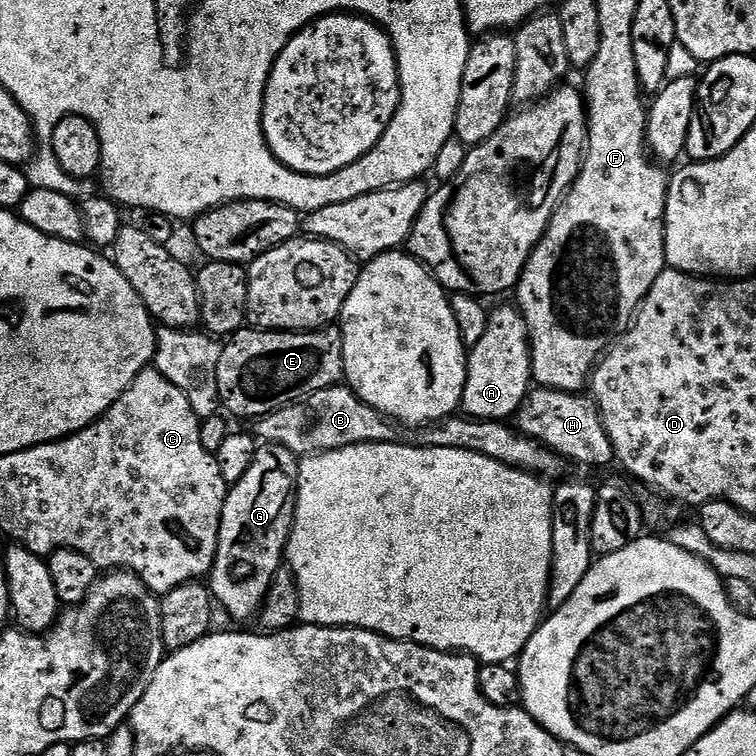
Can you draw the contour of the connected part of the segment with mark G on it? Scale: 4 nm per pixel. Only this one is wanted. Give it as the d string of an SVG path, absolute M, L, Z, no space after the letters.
M277 444L257 447L256 457L237 484L228 489L222 506L222 522L216 561L210 573L210 589L215 603L236 620L248 620L265 605L275 572L285 563L288 535L296 513L300 482L300 460Z

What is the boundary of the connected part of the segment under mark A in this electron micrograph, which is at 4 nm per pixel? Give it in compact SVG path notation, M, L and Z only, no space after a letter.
M504 304L501 308L496 309L493 307L489 311L486 334L482 334L482 339L468 352L468 373L466 374L464 393L460 399L460 408L463 415L470 416L474 420L511 421L524 404L534 384L532 341L528 338L528 327L524 321L524 313L520 311L519 307L509 304Z

